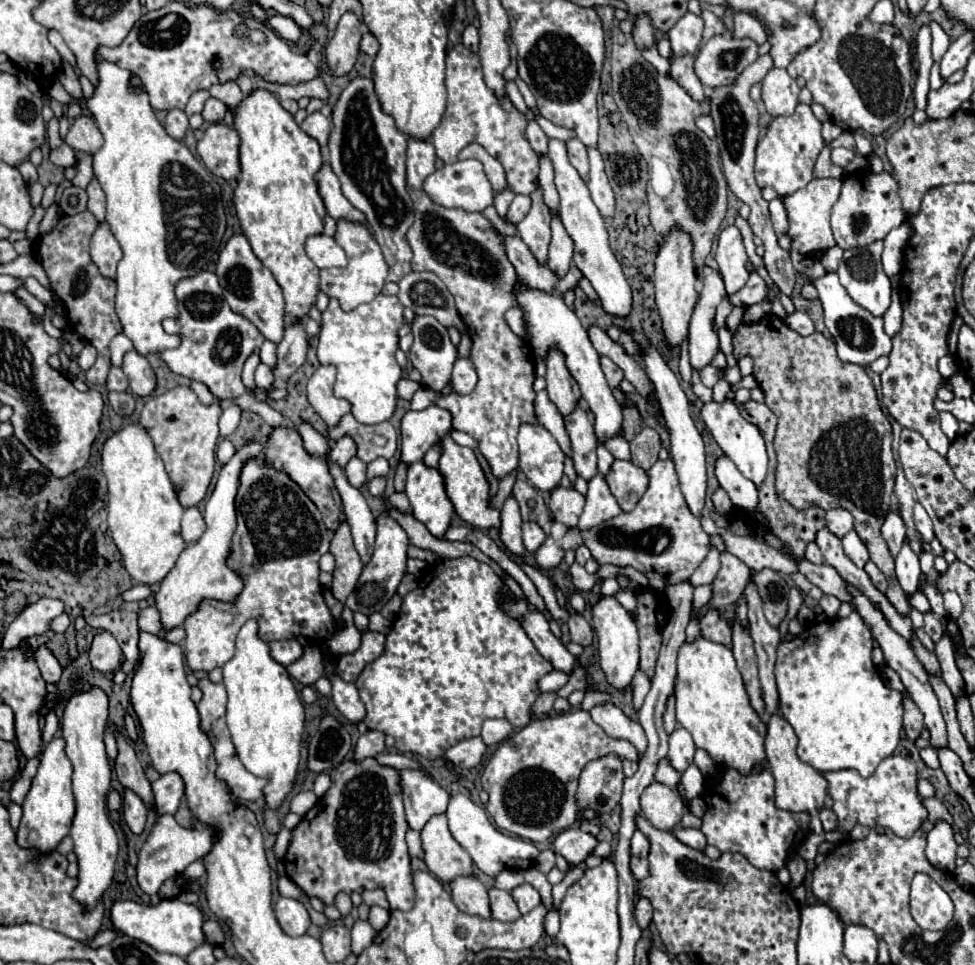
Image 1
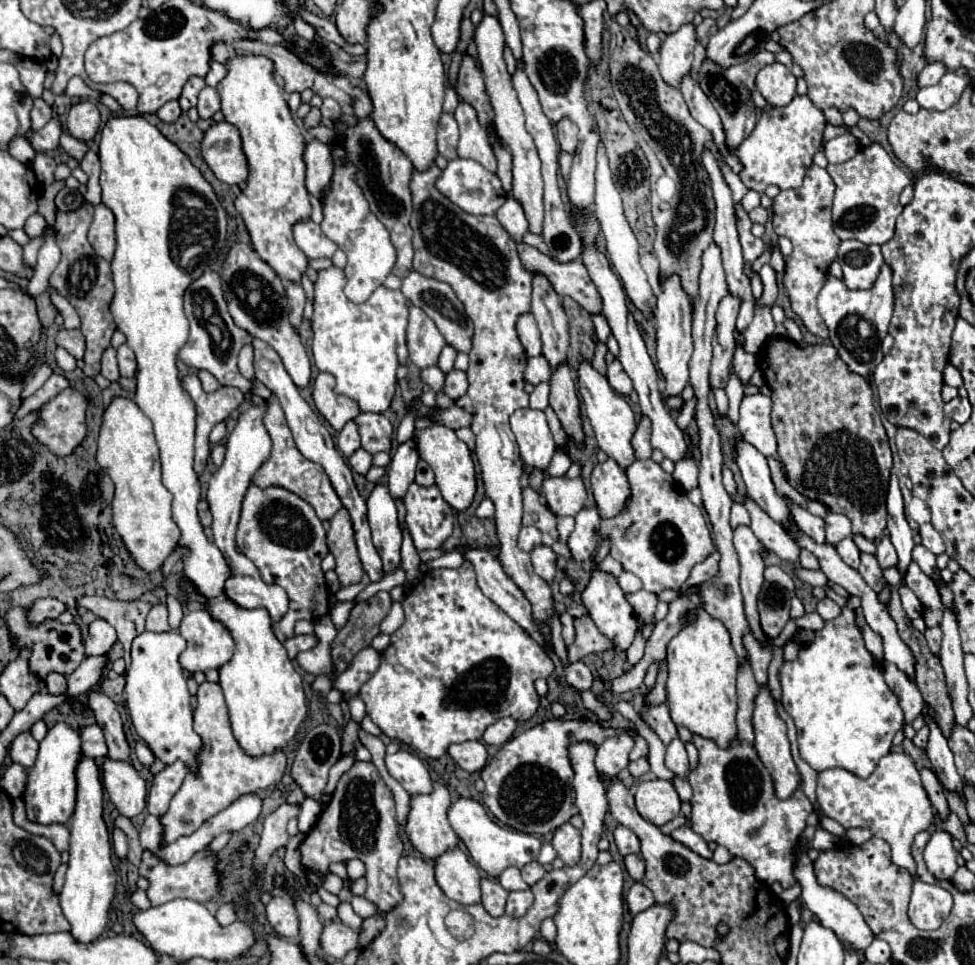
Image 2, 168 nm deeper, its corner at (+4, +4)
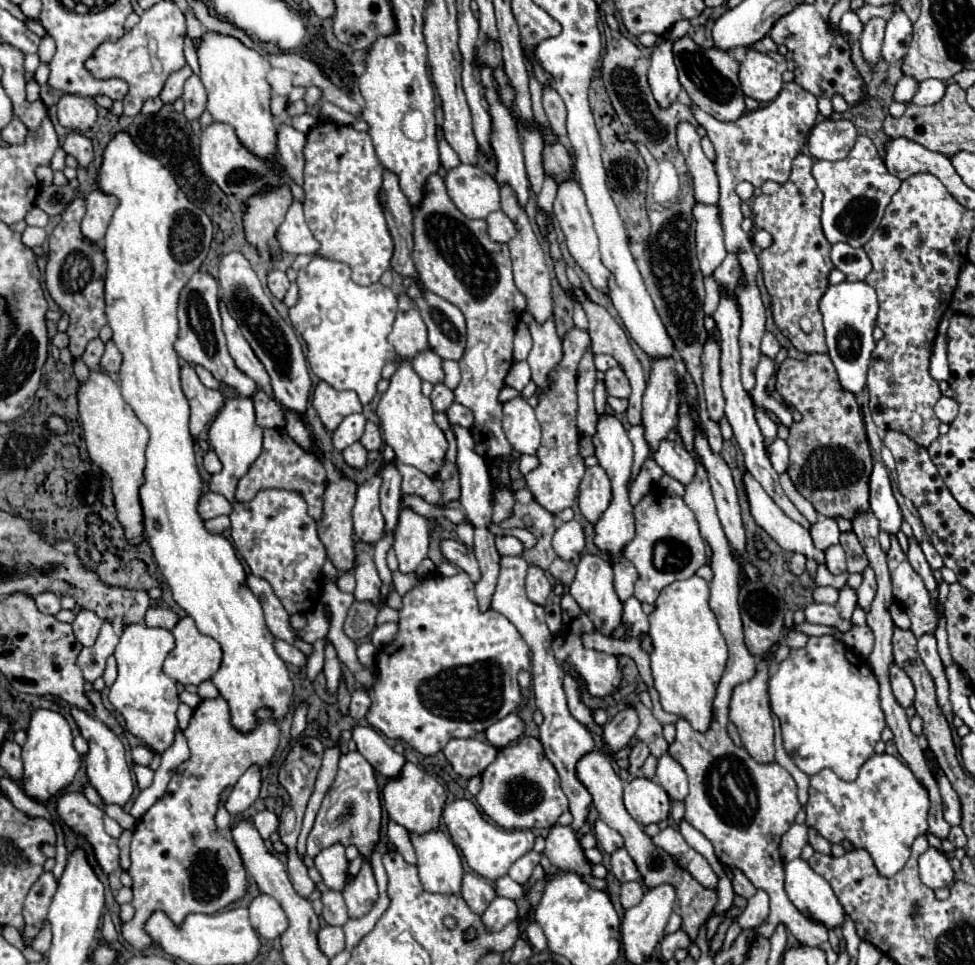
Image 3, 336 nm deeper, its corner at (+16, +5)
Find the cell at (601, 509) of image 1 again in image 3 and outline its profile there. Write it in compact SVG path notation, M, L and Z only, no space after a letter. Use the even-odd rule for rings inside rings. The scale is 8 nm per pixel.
M576 520L564 522L552 540L552 546L556 550L556 554L570 564L576 564L582 550L584 550L584 530Z

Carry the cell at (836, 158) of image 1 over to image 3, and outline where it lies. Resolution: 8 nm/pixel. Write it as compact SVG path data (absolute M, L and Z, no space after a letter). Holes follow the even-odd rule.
M822 120L810 132L808 152L818 160L844 160L856 136L856 128L848 120Z

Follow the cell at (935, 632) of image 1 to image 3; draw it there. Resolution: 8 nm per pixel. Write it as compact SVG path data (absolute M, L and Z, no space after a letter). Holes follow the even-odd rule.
M924 634L924 636L918 638L918 654L924 660L928 672L932 674L932 678L936 682L938 704L944 706L948 702L948 680L946 680L946 674L944 674L944 664L938 656L938 650L936 650L934 634Z

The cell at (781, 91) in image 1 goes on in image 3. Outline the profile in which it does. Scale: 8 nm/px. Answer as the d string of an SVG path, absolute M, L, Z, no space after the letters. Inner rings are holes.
M754 50L740 64L740 84L742 92L758 102L772 102L784 86L778 64L770 56Z

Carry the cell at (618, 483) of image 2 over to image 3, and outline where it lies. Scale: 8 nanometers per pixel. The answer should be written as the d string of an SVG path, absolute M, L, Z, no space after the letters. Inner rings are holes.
M598 464L586 468L586 474L580 482L580 496L578 496L580 512L584 514L584 518L590 524L596 524L602 518L604 510L608 508L610 500L612 500L612 490L604 468Z

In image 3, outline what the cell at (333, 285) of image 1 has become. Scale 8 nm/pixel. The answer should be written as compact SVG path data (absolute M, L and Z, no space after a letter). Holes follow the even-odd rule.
M318 122L308 132L308 142L304 146L304 216L314 238L320 242L322 256L330 260L340 260L350 266L352 280L360 286L374 284L384 270L390 268L392 258L392 238L386 228L384 212L378 202L378 190L382 184L384 166L378 162L372 140L368 132L356 132L352 126L340 126L336 122Z

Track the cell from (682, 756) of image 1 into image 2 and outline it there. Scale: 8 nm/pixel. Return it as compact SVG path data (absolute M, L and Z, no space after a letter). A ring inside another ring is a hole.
M676 737L670 745L668 745L668 751L666 751L666 767L678 775L678 777L688 777L690 775L690 763L688 763L688 755L686 755L686 749L684 749L684 743Z

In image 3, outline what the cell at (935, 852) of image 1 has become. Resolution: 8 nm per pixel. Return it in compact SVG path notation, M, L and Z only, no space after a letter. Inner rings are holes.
M928 848L920 858L918 858L918 866L920 866L920 880L936 890L936 888L950 888L954 882L954 872L952 866L948 862L948 858L936 850L936 848Z

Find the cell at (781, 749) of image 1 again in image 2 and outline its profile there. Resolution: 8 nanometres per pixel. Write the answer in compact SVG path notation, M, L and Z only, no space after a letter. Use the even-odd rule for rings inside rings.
M760 685L760 691L754 699L754 715L752 715L752 725L754 725L754 735L756 735L756 741L754 741L754 749L758 751L758 757L762 759L764 767L770 771L772 779L774 779L774 787L776 787L776 795L780 799L788 799L796 787L800 785L800 773L792 761L792 755L790 755L790 741L786 737L786 723L778 717L778 711L776 711L776 703L770 695L770 691L766 689L766 685Z

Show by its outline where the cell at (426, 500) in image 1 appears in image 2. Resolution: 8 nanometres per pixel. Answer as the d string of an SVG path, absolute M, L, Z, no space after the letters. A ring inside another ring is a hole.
M412 483L404 497L404 505L408 509L406 525L416 551L440 549L452 535L454 525L454 511L440 491L436 487L420 487Z

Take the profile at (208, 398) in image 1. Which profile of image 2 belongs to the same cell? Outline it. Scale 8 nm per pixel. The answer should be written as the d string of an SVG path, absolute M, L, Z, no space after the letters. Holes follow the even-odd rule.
M198 371L198 377L200 377L200 381L202 381L202 387L204 387L204 391L218 391L222 385L216 381L216 377L212 375L212 373L208 373L208 371Z

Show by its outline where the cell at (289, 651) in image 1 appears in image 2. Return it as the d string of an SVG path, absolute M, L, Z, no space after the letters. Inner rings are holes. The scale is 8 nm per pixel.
M310 633L310 635L296 635L296 637L292 637L292 639L286 639L286 641L284 641L284 647L286 647L286 651L288 651L288 657L290 657L290 659L296 659L296 655L298 655L300 651L308 651L308 649L316 647L316 643L318 643L316 635Z

